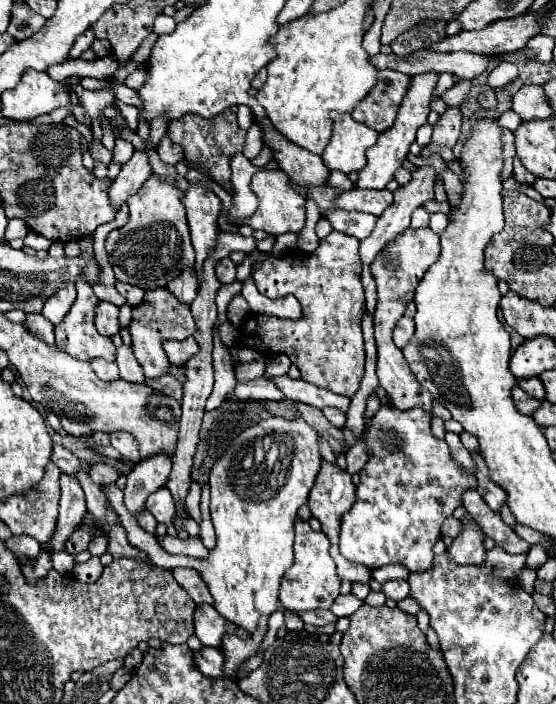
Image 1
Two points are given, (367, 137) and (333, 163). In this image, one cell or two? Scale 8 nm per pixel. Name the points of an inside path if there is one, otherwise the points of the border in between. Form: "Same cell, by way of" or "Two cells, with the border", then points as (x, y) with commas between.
Same cell, by way of (348, 147)

